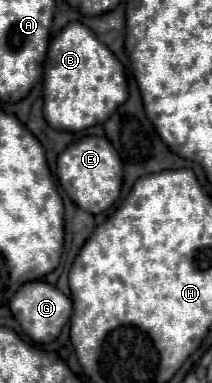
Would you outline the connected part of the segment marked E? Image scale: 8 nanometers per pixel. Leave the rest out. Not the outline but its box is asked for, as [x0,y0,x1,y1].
[57,137,123,215]

